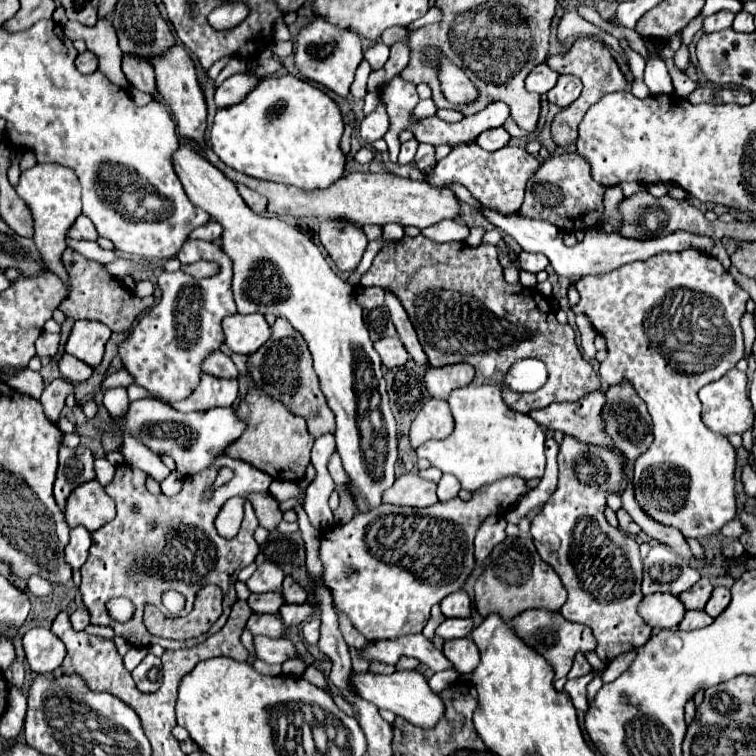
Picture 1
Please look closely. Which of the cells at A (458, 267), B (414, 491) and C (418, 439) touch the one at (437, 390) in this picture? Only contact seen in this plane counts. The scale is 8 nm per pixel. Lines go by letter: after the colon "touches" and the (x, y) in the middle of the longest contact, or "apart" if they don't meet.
A: touches (457, 362)
B: apart
C: touches (438, 398)

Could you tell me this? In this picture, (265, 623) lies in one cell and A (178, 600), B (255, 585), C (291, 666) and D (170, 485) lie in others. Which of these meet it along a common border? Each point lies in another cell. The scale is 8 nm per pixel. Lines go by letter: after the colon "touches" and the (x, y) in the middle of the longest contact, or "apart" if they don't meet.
A: apart
B: apart
C: apart
D: apart

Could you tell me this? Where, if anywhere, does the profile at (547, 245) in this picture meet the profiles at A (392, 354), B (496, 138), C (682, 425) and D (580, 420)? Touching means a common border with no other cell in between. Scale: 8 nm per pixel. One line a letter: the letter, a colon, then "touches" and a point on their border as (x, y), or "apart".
A: apart
B: apart
C: touches (643, 259)
D: apart

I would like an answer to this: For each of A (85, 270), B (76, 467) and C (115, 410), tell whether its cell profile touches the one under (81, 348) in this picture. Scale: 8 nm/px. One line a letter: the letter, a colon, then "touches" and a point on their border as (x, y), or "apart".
A: touches (96, 320)
B: apart
C: apart

